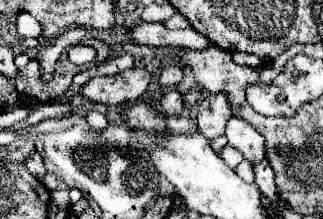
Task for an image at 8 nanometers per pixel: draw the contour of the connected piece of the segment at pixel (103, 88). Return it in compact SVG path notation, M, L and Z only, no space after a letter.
M134 67L128 71L122 71L112 77L96 77L90 79L82 91L80 97L90 103L102 103L102 105L124 105L128 101L136 101L148 87L150 73L146 69Z

